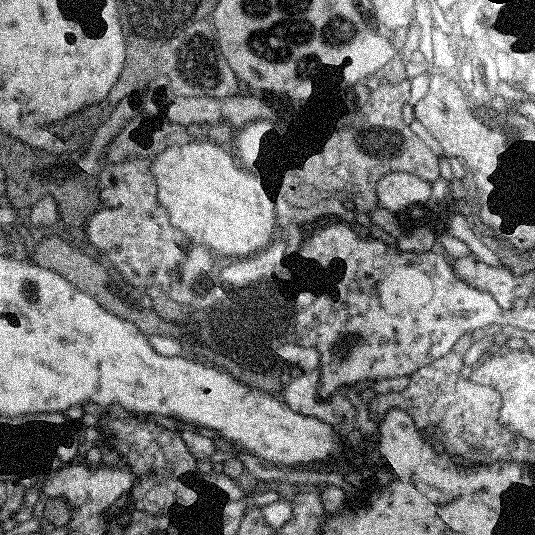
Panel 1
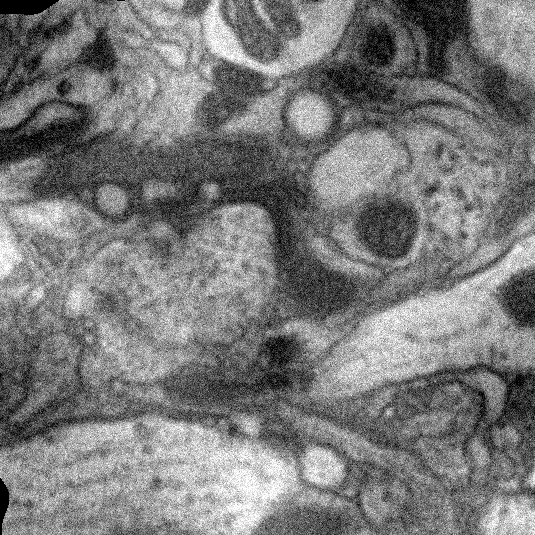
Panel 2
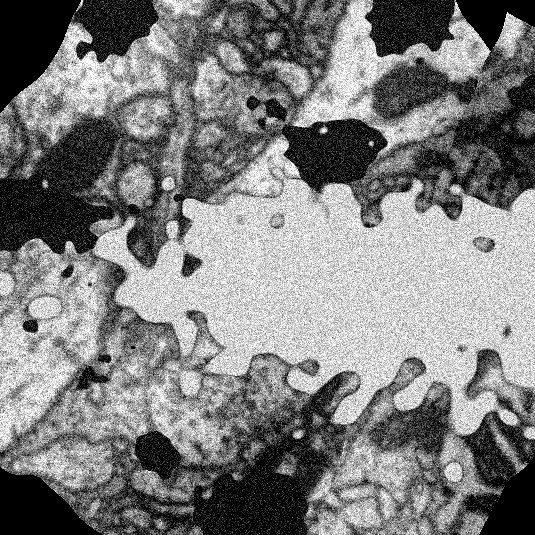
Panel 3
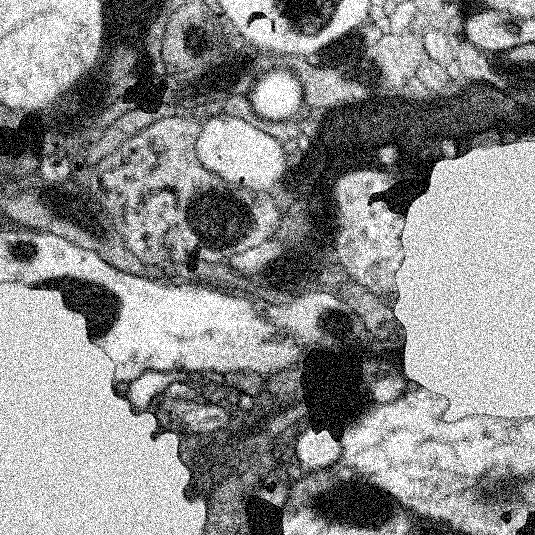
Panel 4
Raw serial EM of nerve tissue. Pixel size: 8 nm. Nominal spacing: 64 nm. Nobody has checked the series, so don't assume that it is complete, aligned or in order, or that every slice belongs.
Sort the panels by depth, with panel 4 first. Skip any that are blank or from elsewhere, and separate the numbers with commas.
4, 2, 3, 1

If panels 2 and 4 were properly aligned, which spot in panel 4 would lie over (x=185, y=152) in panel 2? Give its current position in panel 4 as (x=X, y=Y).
(x=405, y=112)

